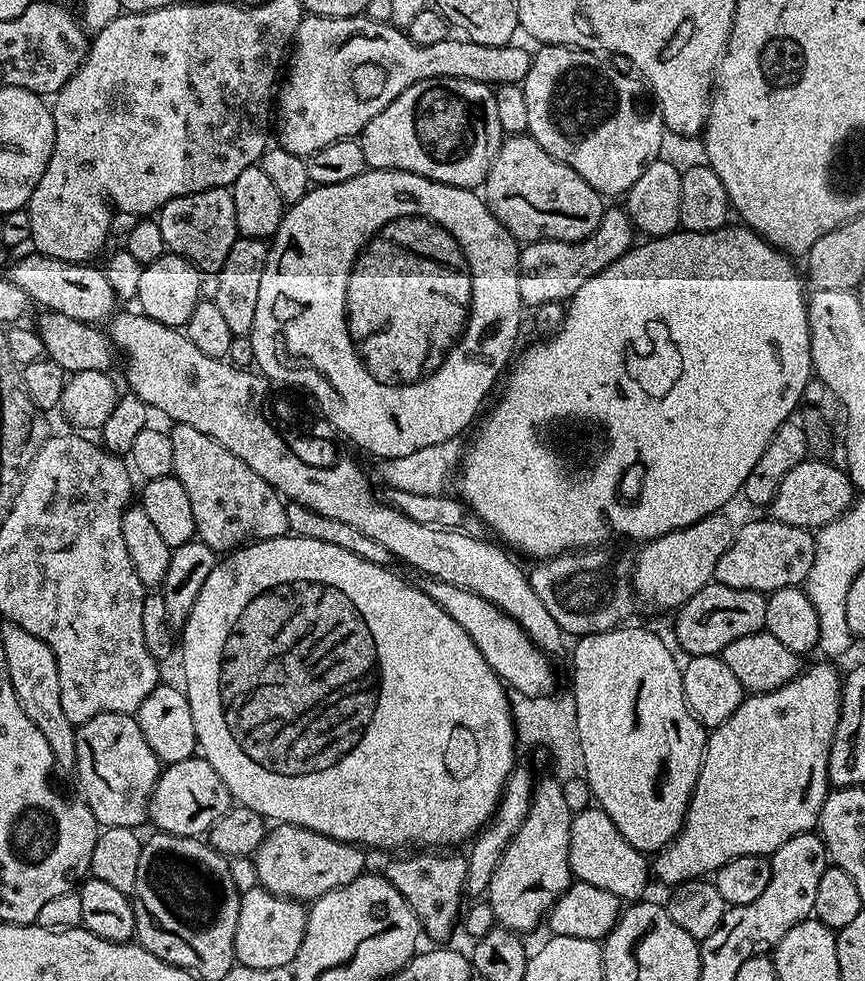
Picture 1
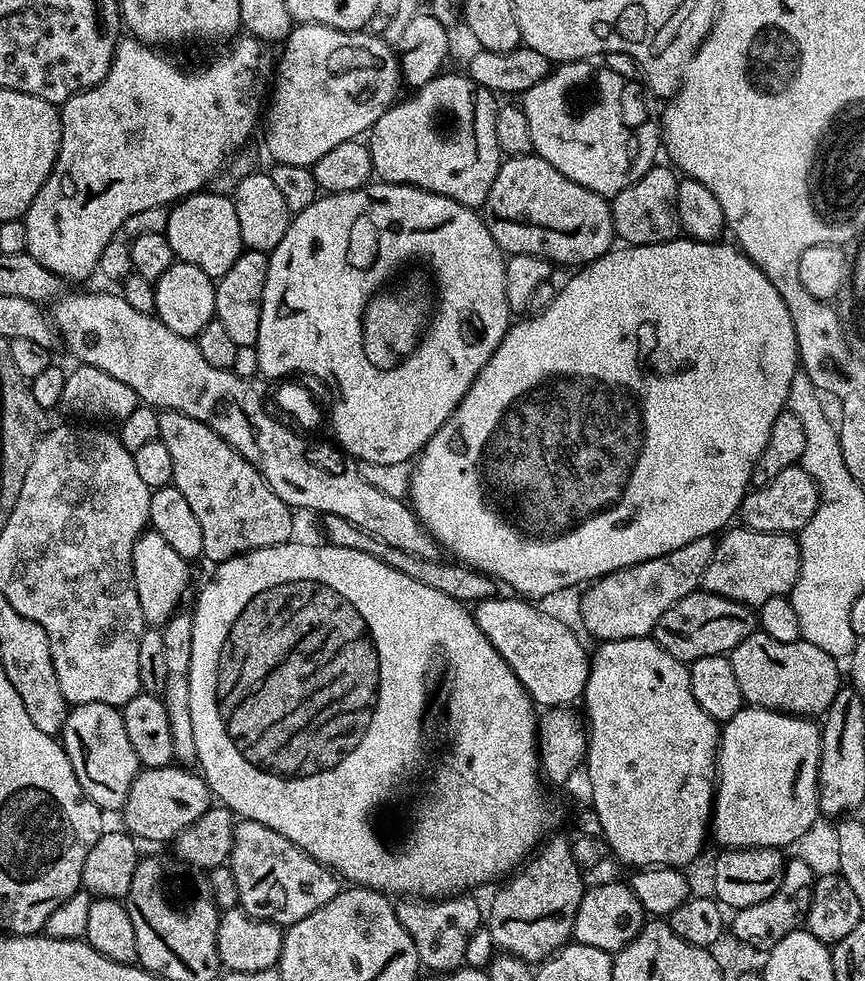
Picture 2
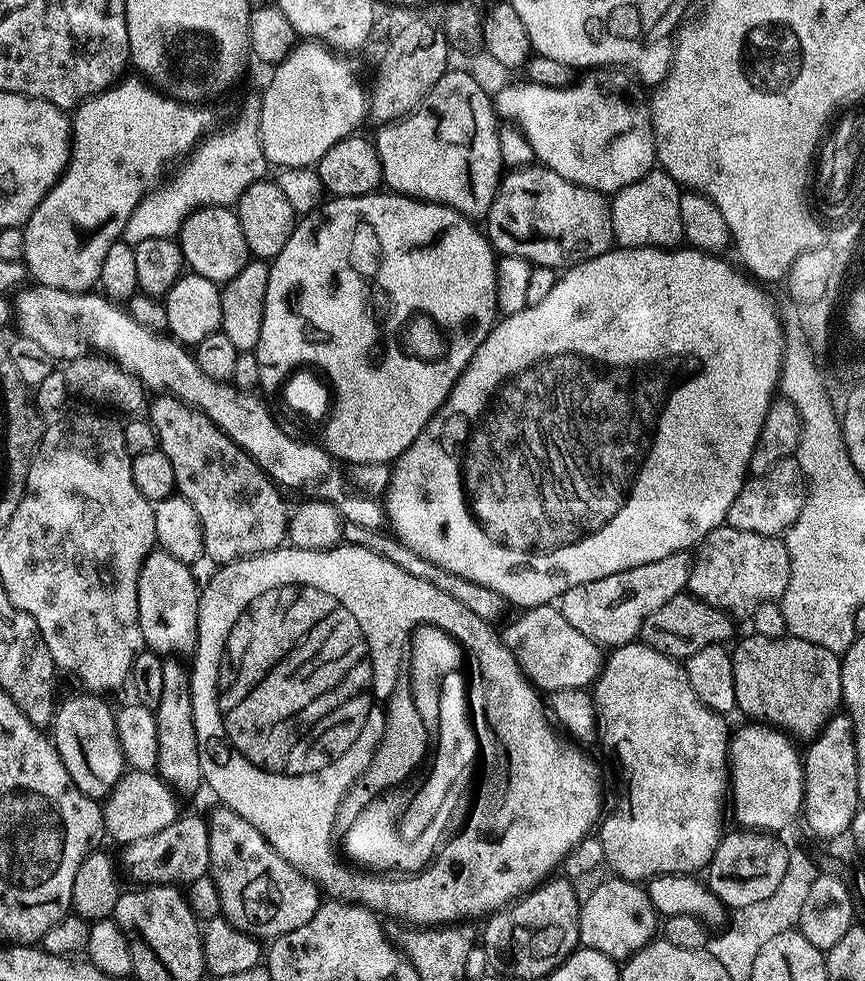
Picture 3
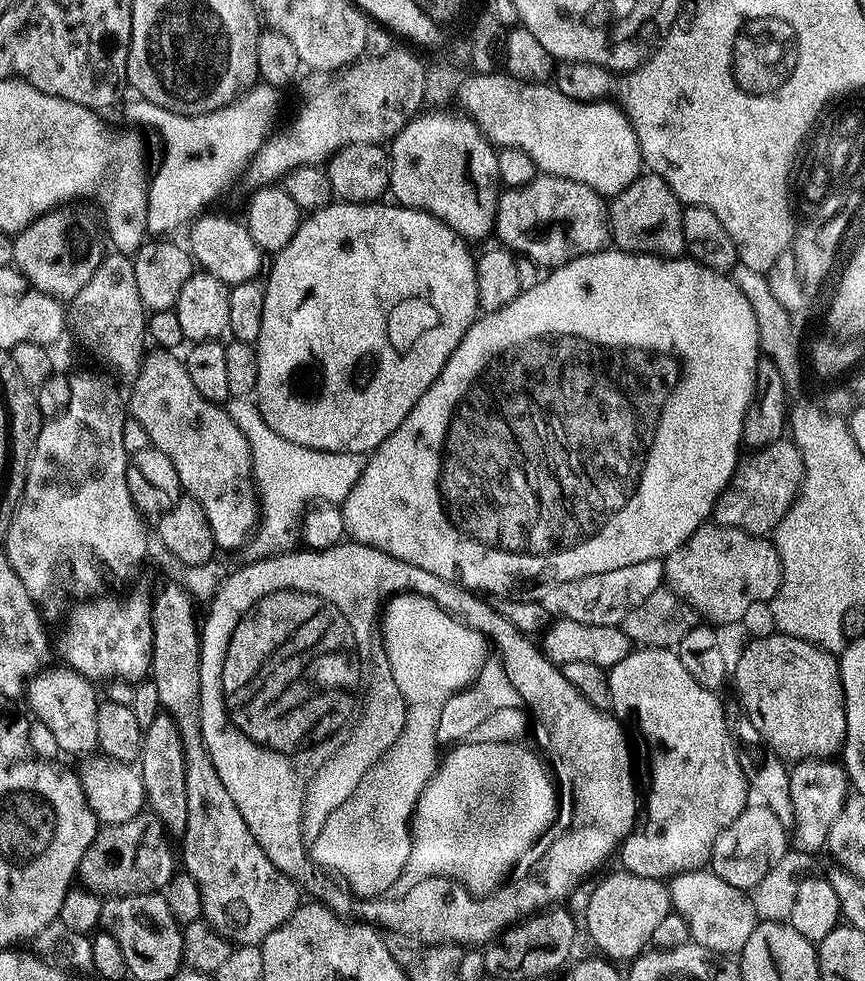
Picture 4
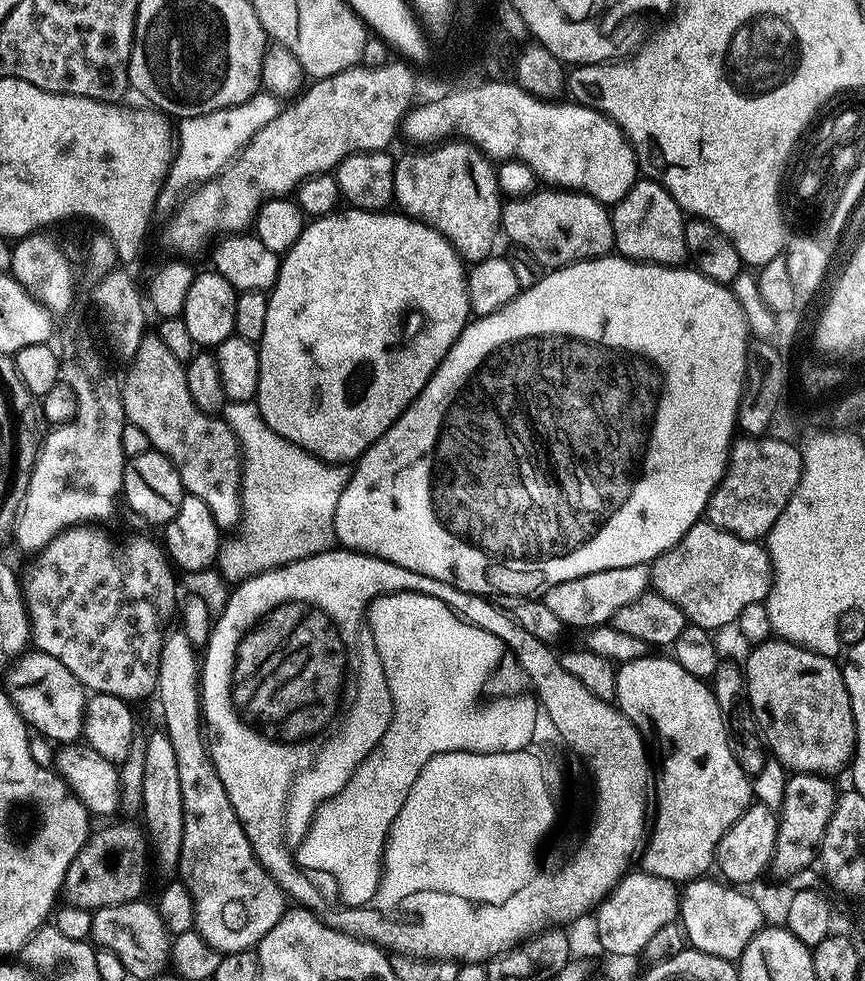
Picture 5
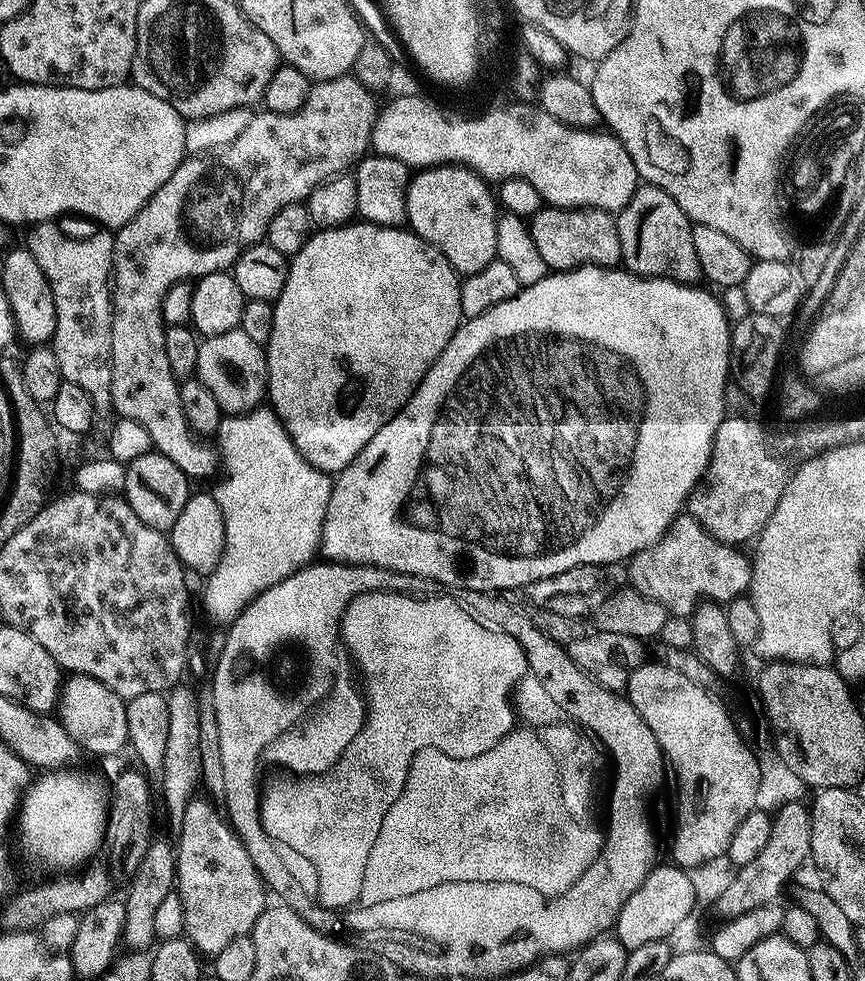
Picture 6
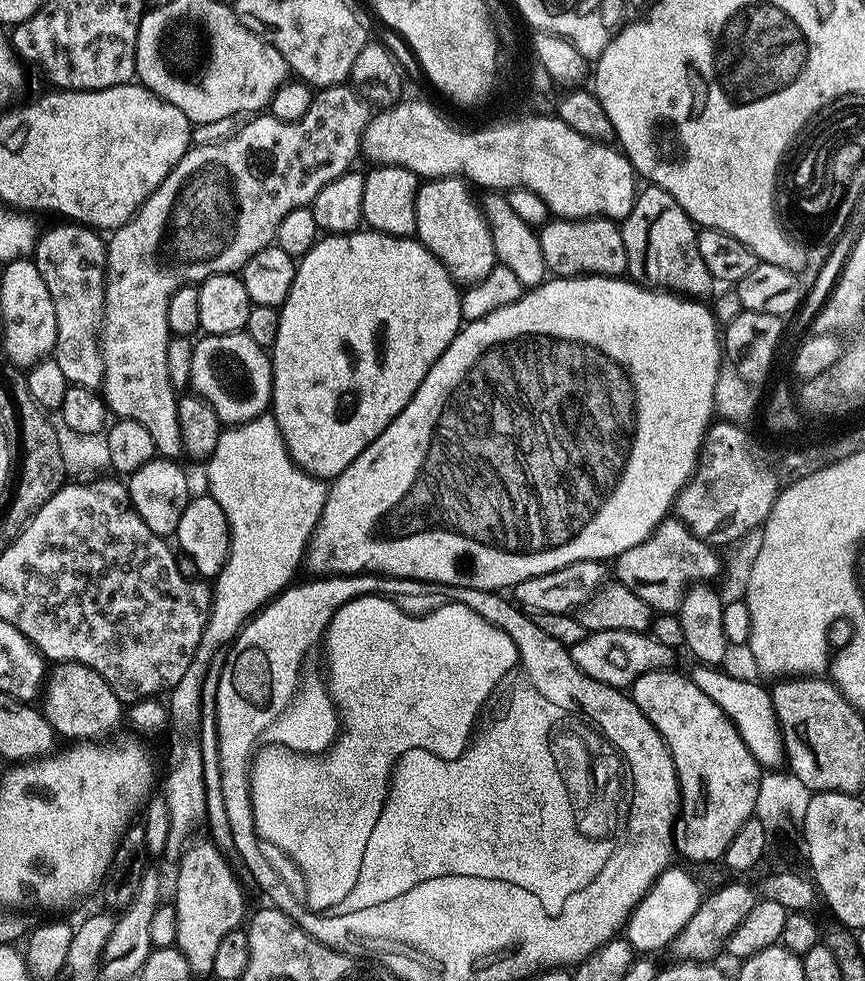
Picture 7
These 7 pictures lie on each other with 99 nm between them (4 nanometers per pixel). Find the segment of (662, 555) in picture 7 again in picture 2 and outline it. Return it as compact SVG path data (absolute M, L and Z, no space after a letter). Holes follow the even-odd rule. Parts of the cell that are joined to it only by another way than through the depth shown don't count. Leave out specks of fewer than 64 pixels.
M732 526L715 543L713 557L705 568L703 591L746 604L753 610L759 609L766 598L788 596L791 593L800 573L800 541L795 535Z

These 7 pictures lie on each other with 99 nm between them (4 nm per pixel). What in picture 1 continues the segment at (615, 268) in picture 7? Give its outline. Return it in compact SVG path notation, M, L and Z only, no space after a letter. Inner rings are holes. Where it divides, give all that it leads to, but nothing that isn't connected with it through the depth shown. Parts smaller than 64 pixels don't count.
M530 135L508 136L482 185L488 209L524 244L539 240L574 242L586 239L602 222L606 211L605 197L596 192L566 162L558 162Z

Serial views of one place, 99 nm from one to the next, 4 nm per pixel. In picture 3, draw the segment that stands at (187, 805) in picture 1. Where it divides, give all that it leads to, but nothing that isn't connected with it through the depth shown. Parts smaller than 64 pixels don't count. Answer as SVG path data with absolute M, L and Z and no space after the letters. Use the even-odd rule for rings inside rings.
M125 771L103 801L104 831L109 837L121 840L121 845L124 846L143 836L158 834L158 830L166 830L166 826L178 819L176 803L172 790L155 771Z

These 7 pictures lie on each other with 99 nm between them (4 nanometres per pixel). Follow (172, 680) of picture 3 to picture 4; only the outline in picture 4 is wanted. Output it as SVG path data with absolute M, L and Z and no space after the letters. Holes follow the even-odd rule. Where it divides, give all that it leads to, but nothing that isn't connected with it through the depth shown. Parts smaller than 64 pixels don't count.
M162 710L154 718L154 722L150 722L150 726L144 729L144 750L138 761L138 771L140 777L144 780L144 792L149 807L153 808L156 811L157 818L176 834L183 833L186 826L186 766L187 758L184 753L184 742L182 734L176 725L176 719Z

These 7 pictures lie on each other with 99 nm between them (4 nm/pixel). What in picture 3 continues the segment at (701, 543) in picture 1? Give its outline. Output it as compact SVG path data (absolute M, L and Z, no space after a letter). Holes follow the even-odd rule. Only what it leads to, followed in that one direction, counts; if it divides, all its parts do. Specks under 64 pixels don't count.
M676 553L658 562L646 562L646 566L634 566L618 574L606 574L606 578L570 586L570 590L560 596L558 609L571 626L598 645L630 644L639 637L640 627L647 616L654 614L654 610L687 587L689 567L689 557L685 553Z

